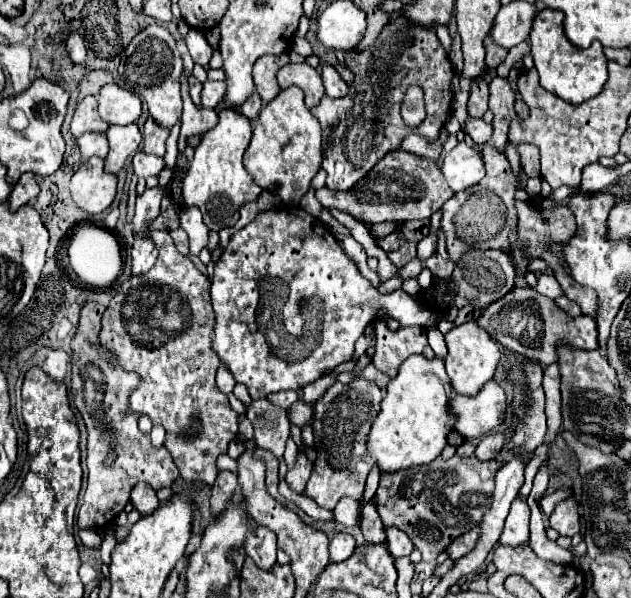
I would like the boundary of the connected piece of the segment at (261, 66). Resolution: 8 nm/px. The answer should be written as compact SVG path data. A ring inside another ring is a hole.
M282 52L278 56L262 56L254 64L254 84L256 84L256 92L260 94L260 98L264 100L264 104L268 100L272 100L280 92L280 86L276 82L276 70L282 68L288 62L290 62L290 52Z

